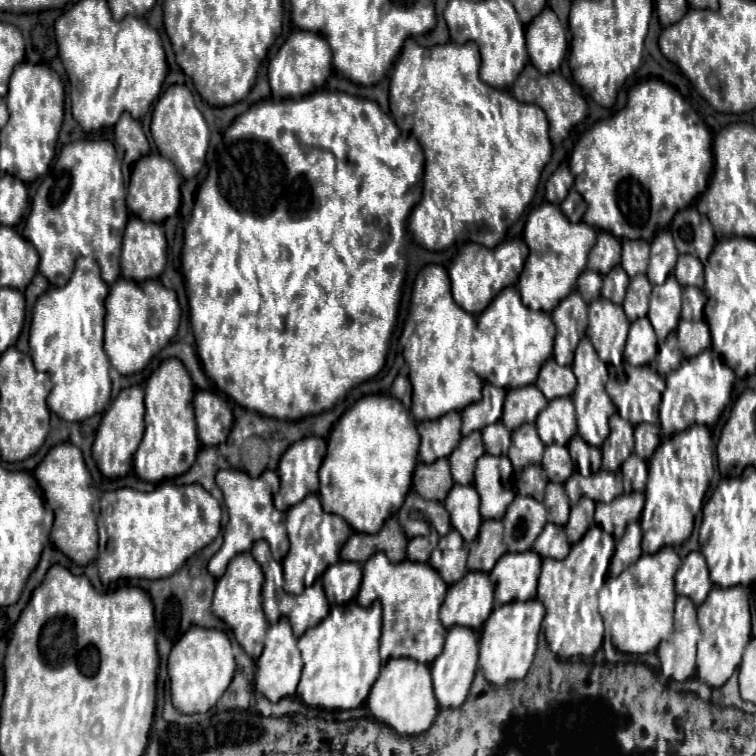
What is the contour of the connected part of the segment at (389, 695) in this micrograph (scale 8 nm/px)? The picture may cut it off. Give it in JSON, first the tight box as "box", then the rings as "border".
{"box":[366,658,438,736],"border":[[[408,658],[388,660],[388,664],[382,668],[378,680],[372,686],[366,704],[378,722],[394,728],[398,734],[412,736],[426,732],[438,714],[438,702],[432,692],[430,668]]]}

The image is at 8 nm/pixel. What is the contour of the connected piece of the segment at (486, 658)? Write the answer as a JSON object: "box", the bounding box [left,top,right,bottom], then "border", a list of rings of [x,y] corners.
{"box":[480,600,544,686],"border":[[[540,600],[528,602],[512,602],[504,606],[496,606],[492,616],[486,620],[480,640],[480,670],[484,678],[496,686],[504,686],[510,680],[522,680],[534,660],[536,642],[540,624],[544,618],[544,606]]]}

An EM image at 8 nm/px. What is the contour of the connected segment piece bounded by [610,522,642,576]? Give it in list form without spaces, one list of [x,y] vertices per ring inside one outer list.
[[[638,522],[628,524],[624,536],[616,542],[616,552],[614,552],[612,562],[610,562],[612,576],[618,576],[624,568],[628,568],[628,564],[634,564],[640,558],[640,554],[642,554],[640,540],[642,540],[640,524]]]

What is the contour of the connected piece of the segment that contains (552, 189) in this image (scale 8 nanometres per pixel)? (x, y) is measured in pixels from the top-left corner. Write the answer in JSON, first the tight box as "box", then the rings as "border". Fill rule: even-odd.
{"box":[546,164,574,204],"border":[[[562,164],[562,166],[554,172],[554,176],[552,176],[546,183],[546,201],[560,204],[560,202],[564,200],[564,196],[568,194],[568,190],[572,188],[572,182],[574,182],[574,176],[572,176],[568,164]]]}

